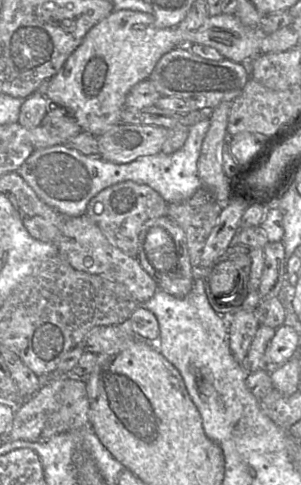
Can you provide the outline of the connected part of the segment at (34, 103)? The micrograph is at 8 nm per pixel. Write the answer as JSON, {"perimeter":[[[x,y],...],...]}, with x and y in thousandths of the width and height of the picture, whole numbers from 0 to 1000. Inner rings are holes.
{"perimeter":[[[130,188],[80,204],[56,252],[96,270],[116,309],[196,297],[213,299],[233,285],[276,270],[229,231],[176,214],[150,194]]]}

